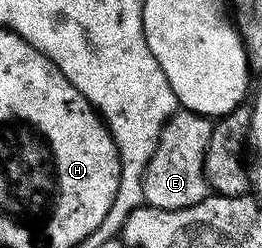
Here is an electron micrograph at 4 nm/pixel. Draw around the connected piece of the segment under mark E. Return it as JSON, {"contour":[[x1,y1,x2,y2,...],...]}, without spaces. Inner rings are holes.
{"contour":[[179,108,162,126,158,146,142,176,142,199,151,209,183,209,200,203,208,195,204,155,214,130,209,117]]}

